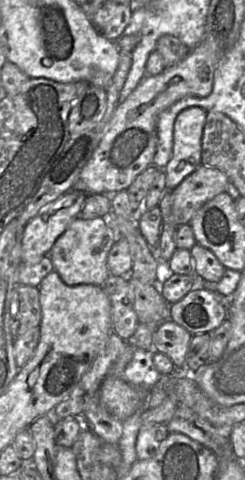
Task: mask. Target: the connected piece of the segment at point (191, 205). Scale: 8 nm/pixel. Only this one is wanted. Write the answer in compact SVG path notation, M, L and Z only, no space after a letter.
M201 164L172 191L174 224L188 224L206 202L226 191L228 183L223 172Z

